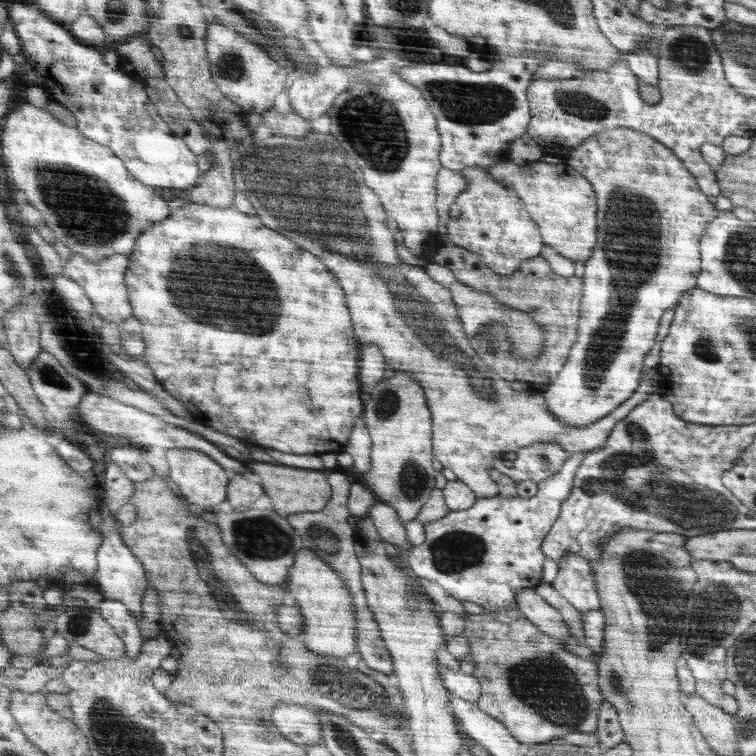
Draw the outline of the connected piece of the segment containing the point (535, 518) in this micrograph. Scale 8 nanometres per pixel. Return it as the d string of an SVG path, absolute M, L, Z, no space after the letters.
M586 452L574 453L564 461L560 470L538 484L532 498L506 498L499 494L488 498L477 498L472 507L466 510L450 511L446 516L424 523L424 542L415 546L403 556L403 562L412 574L438 584L454 598L479 604L486 610L517 610L517 592L535 590L542 582L544 564L544 540L546 534L560 518L561 507L571 495L575 473L583 462Z

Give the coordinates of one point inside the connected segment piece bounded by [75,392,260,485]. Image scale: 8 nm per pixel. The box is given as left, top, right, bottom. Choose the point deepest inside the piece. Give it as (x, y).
(103, 413)

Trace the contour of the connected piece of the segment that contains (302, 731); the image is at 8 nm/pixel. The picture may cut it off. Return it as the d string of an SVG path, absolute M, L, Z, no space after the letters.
M278 704L278 728L285 736L290 736L294 744L310 745L323 742L323 732L319 716L314 710L294 704Z

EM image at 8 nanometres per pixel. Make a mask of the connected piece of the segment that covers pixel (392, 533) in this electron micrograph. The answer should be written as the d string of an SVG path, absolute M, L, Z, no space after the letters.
M377 502L374 506L369 507L370 510L365 516L373 520L379 535L397 549L407 548L409 546L406 532L408 522L404 522L389 504Z

